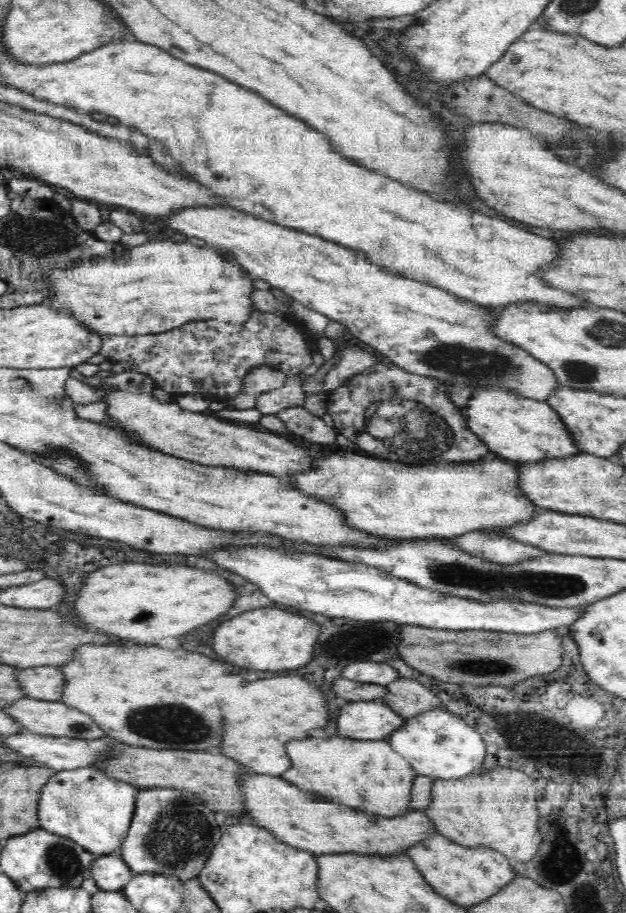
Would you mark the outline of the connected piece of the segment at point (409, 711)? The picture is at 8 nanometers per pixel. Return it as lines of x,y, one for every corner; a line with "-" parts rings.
402,679
387,687
389,695
383,703
406,719
417,719
430,711
446,711
442,699
417,680

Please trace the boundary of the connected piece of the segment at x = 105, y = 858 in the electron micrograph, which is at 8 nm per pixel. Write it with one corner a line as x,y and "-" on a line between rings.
122,850
96,856
91,866
91,876
101,890
120,891
136,876
122,858

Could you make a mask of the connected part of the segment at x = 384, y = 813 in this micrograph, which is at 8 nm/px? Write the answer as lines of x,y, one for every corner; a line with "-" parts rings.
314,736
300,742
290,742
286,748
294,766
281,777
293,786
313,794
317,799
338,803
367,814
384,818
395,818
406,815
410,810
414,782
419,774
389,741
356,740
348,737
322,738

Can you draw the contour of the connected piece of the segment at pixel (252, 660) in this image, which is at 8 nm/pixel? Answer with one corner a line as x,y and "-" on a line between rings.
258,608
222,624
216,632
214,650
226,662
238,666
258,670
294,670
314,660
320,634
322,626
308,616
292,614
280,608

